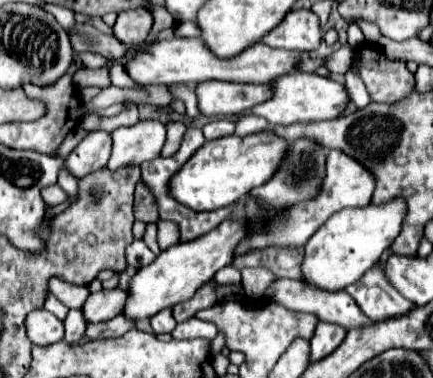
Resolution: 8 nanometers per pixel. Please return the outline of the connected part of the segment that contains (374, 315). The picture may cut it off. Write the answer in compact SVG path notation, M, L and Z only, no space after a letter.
M383 261L375 263L371 271L365 271L365 275L359 281L351 283L351 287L345 287L345 291L355 299L359 309L371 321L383 321L413 309L413 303L409 299L403 299L403 295L399 295L399 291L387 283Z

